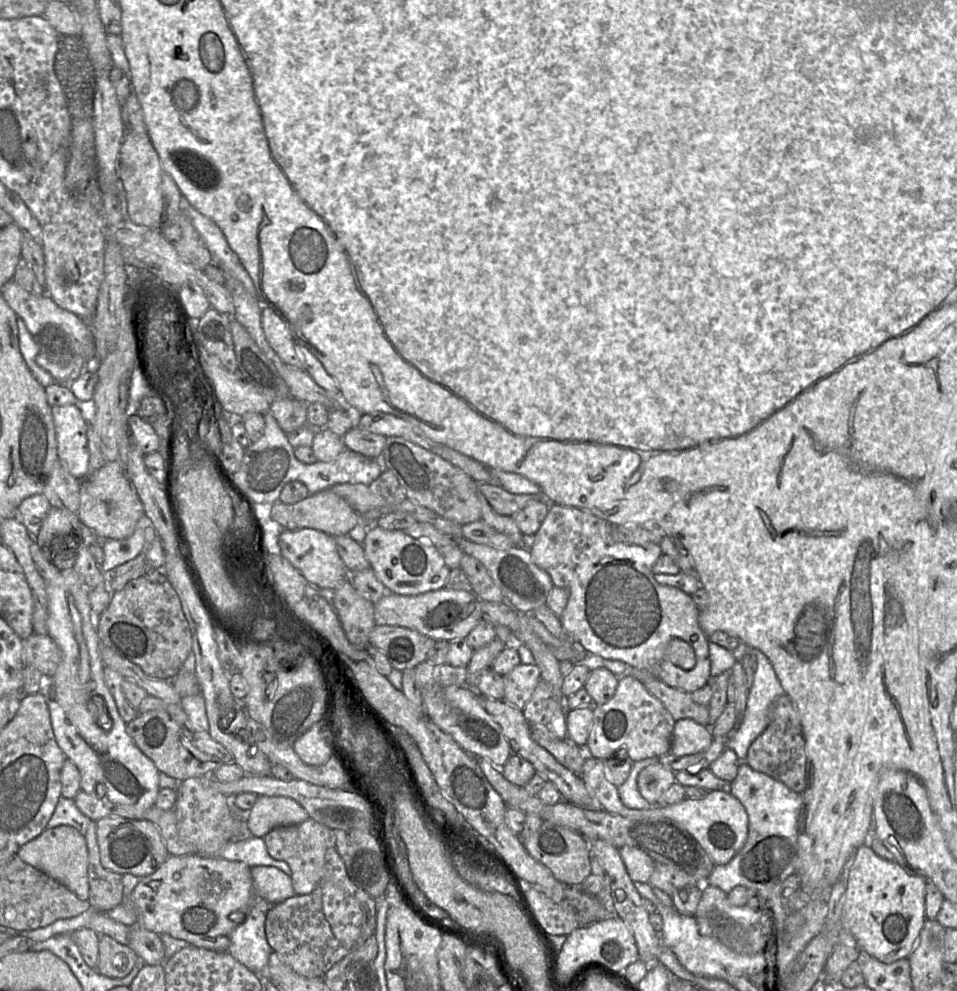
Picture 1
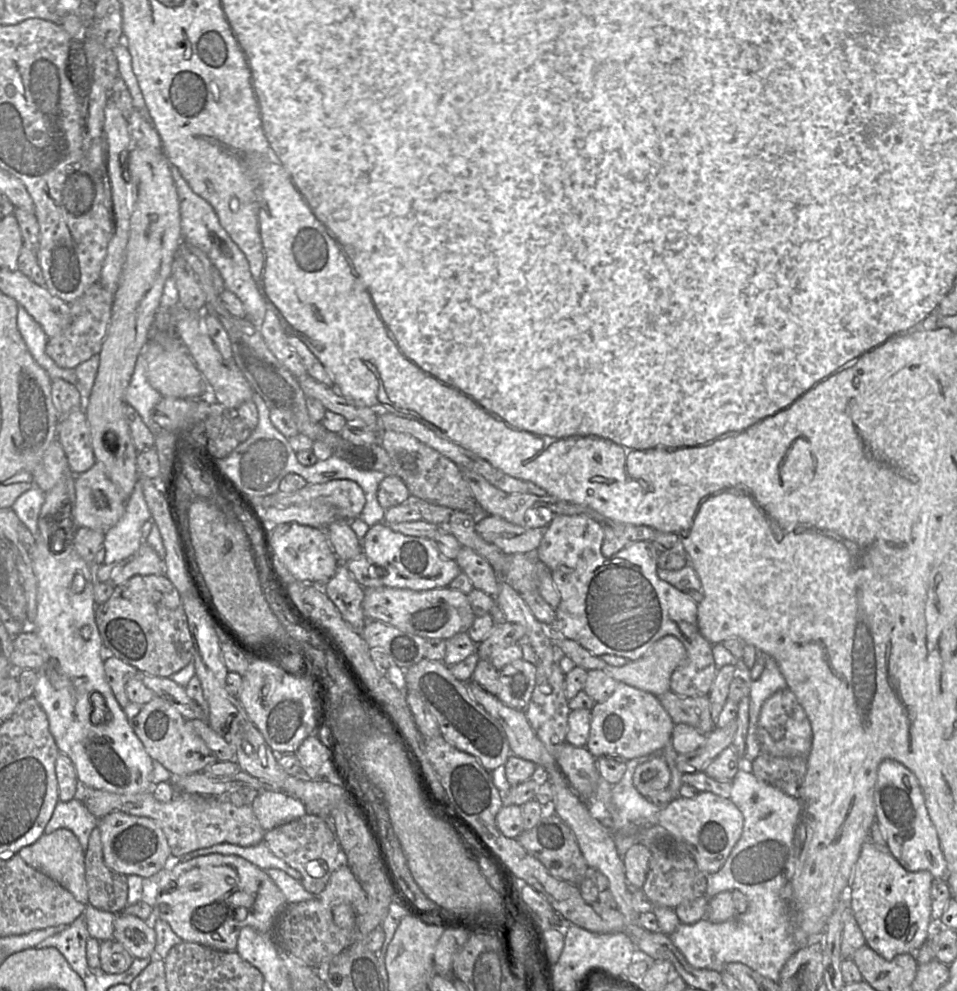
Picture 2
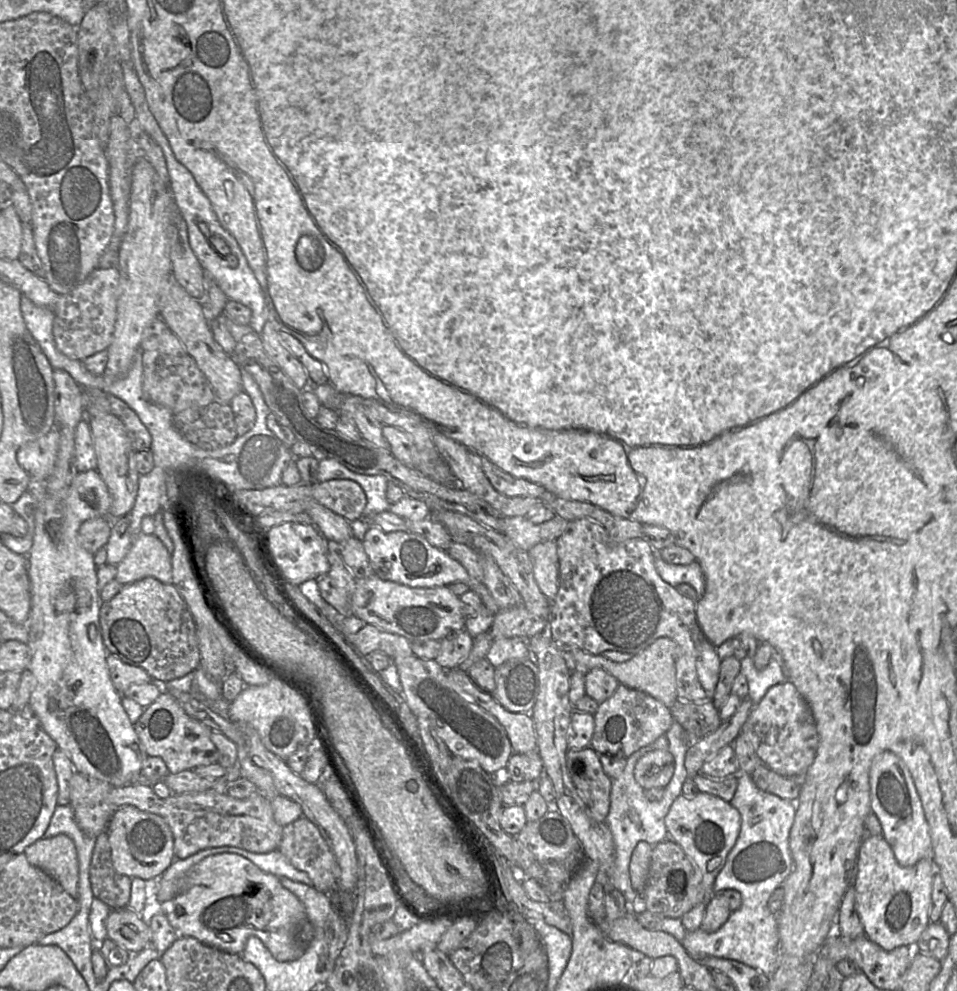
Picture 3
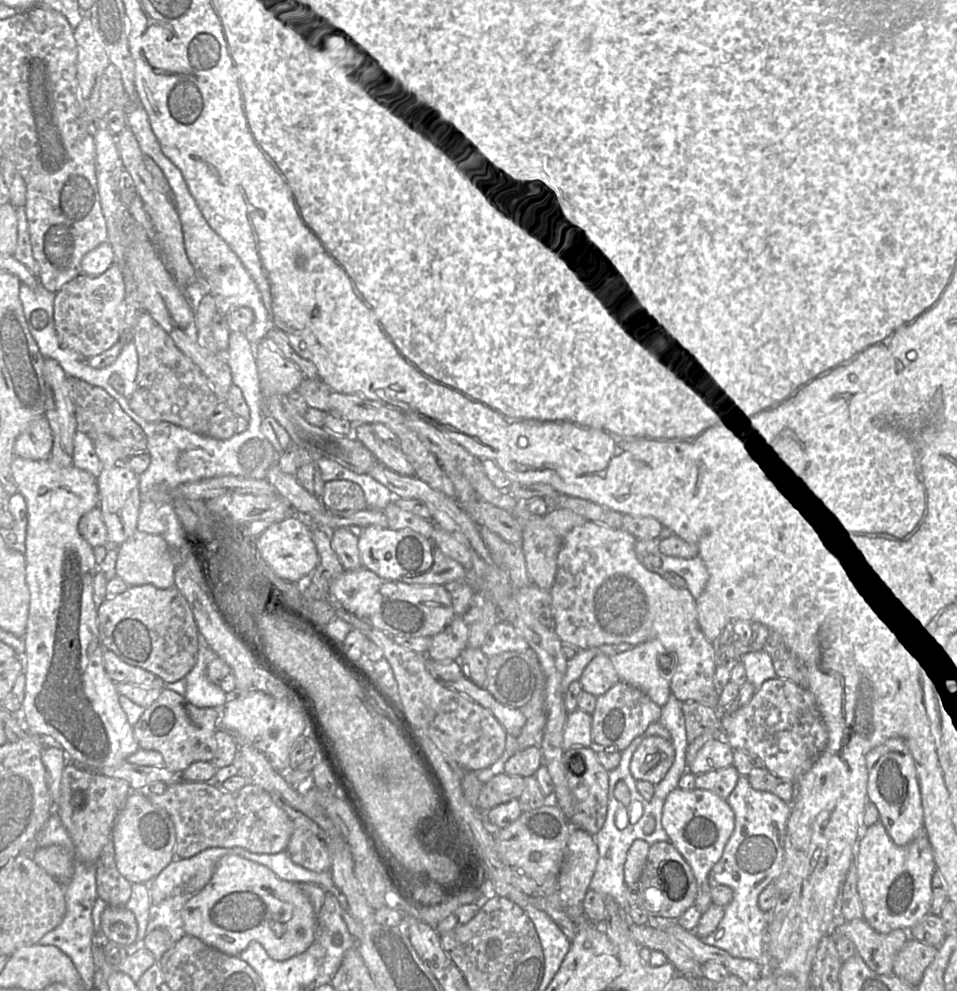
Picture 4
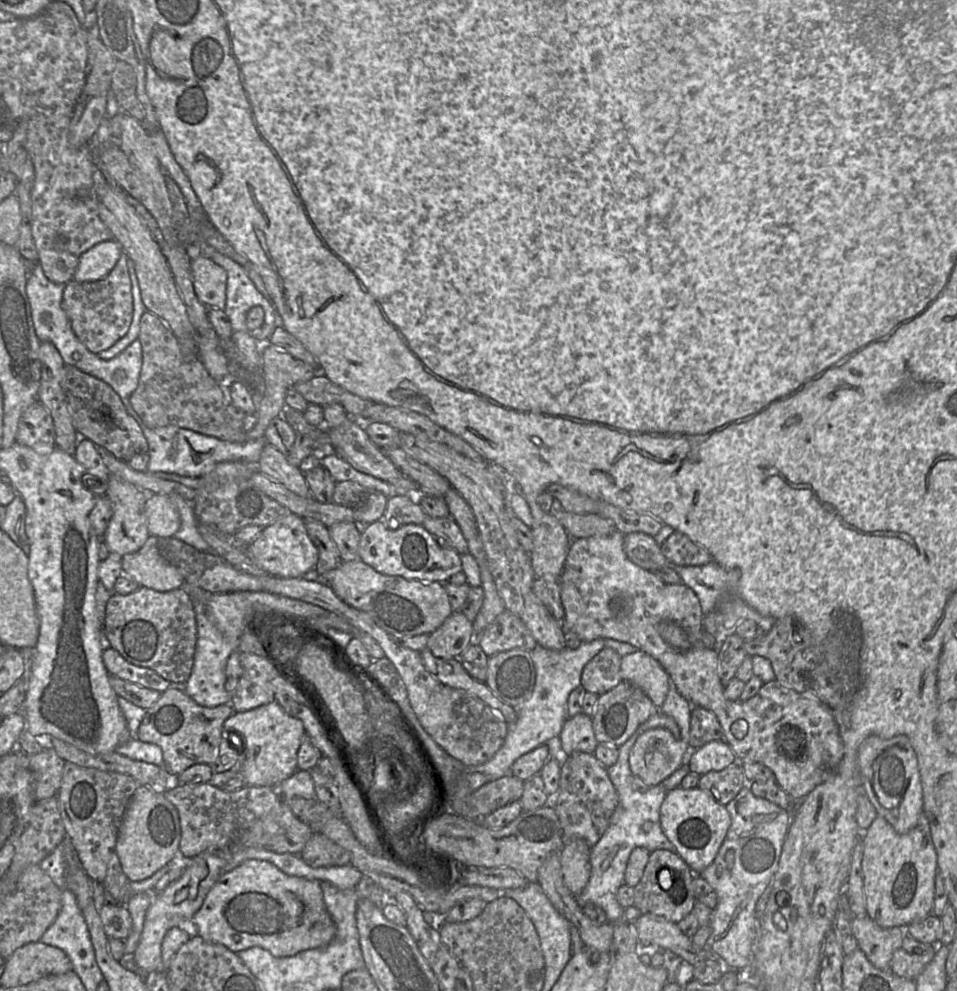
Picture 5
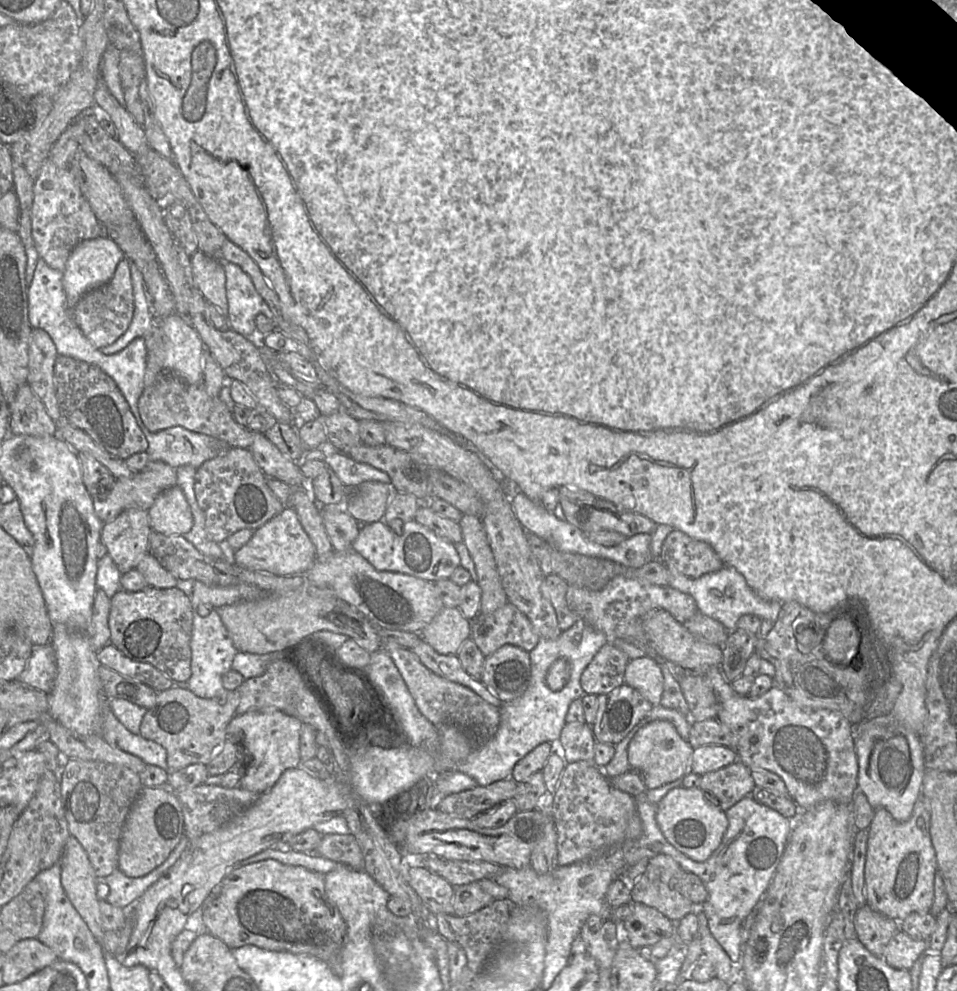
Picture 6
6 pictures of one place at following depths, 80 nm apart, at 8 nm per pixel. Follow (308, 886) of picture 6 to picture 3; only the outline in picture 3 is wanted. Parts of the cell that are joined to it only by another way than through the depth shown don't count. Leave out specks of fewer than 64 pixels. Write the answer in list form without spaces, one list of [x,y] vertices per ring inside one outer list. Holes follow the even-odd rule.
[[[219,853],[205,857],[200,862],[192,866],[186,874],[186,879],[187,888],[171,901],[161,904],[162,914],[163,911],[166,913],[166,918],[181,937],[192,937],[221,951],[232,954],[240,954],[245,947],[247,939],[251,936],[256,936],[262,941],[272,956],[278,961],[295,960],[304,952],[303,942],[299,940],[299,931],[307,918],[305,908],[301,901],[281,884],[277,876],[262,871],[255,864],[241,855],[233,853]]]

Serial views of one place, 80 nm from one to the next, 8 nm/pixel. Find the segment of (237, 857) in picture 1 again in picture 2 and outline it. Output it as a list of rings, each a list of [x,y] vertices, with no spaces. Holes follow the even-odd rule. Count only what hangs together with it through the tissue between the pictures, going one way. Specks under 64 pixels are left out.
[[[263,841],[256,845],[247,847],[242,847],[230,843],[221,843],[208,848],[201,848],[192,851],[182,857],[175,857],[170,855],[170,866],[175,865],[178,861],[186,861],[198,856],[209,854],[236,855],[246,859],[260,869],[280,869],[296,880],[300,881],[301,879],[301,874],[286,864],[283,860],[276,857]]]

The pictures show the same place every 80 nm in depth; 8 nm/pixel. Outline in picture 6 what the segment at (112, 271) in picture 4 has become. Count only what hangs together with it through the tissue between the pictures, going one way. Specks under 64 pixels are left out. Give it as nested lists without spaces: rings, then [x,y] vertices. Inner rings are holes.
[[[125,257],[117,265],[113,277],[105,284],[85,293],[71,311],[74,323],[97,349],[109,346],[128,329],[134,313],[134,297],[130,261]]]

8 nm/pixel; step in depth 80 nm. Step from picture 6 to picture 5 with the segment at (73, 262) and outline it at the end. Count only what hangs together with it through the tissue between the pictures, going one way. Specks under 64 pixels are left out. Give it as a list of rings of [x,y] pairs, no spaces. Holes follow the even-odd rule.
[[[113,239],[96,244],[80,256],[73,280],[93,282],[104,278],[122,255],[123,250]]]

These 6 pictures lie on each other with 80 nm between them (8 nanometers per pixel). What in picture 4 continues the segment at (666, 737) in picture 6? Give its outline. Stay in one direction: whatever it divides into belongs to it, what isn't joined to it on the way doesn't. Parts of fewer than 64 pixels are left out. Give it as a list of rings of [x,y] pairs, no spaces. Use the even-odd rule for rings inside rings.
[[[660,736],[645,738],[634,751],[630,772],[636,780],[656,785],[667,774],[675,760],[675,750],[670,740]]]

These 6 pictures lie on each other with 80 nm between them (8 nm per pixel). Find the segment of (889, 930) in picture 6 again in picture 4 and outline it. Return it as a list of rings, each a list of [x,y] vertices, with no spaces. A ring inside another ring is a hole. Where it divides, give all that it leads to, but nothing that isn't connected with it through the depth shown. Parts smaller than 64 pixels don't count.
[[[862,919],[852,921],[837,920],[829,932],[835,935],[844,935],[851,940],[867,966],[880,975],[893,974],[893,962],[898,951],[909,937],[908,930],[895,929],[887,934],[874,930],[868,922]]]

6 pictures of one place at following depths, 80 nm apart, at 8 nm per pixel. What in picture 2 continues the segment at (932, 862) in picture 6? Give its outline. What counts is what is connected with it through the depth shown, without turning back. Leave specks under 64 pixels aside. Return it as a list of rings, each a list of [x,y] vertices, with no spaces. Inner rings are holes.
[[[871,841],[862,844],[855,863],[848,906],[859,925],[865,944],[886,960],[902,953],[915,953],[926,942],[932,931],[931,886],[933,876],[929,871],[905,870],[887,846]]]

